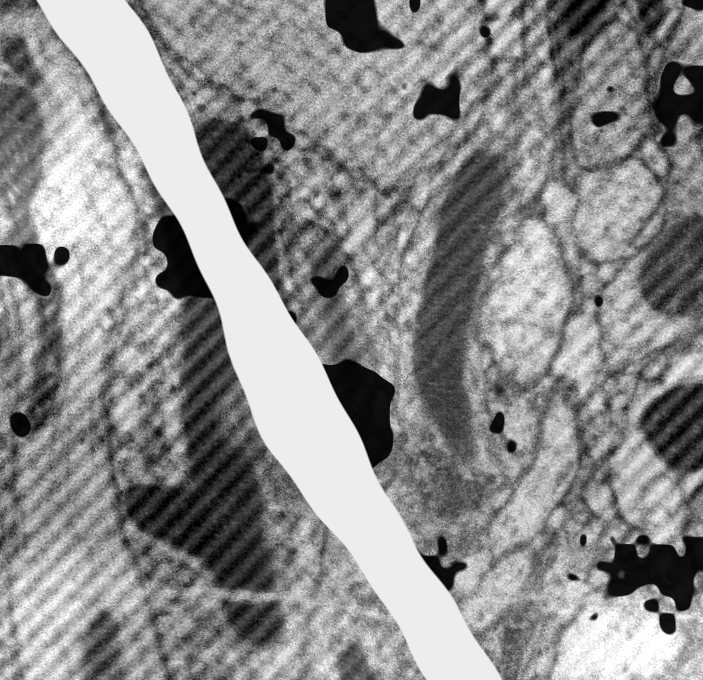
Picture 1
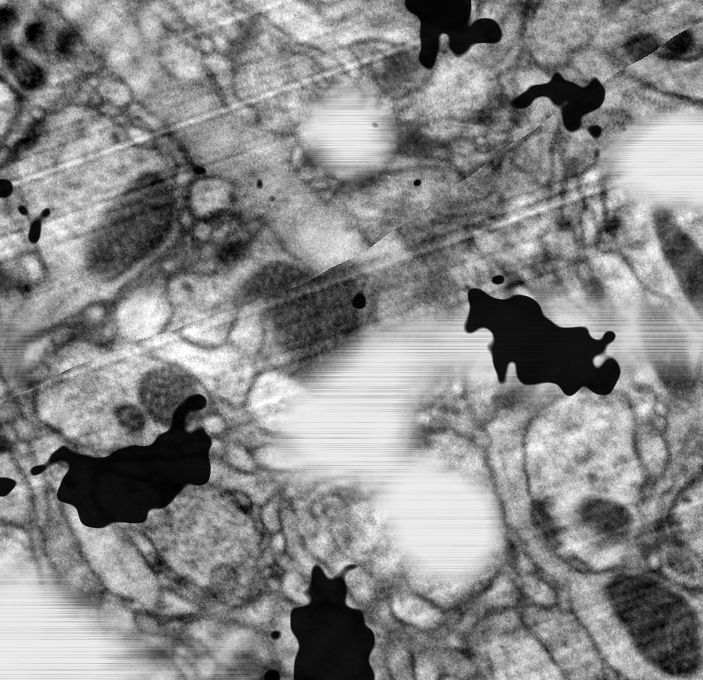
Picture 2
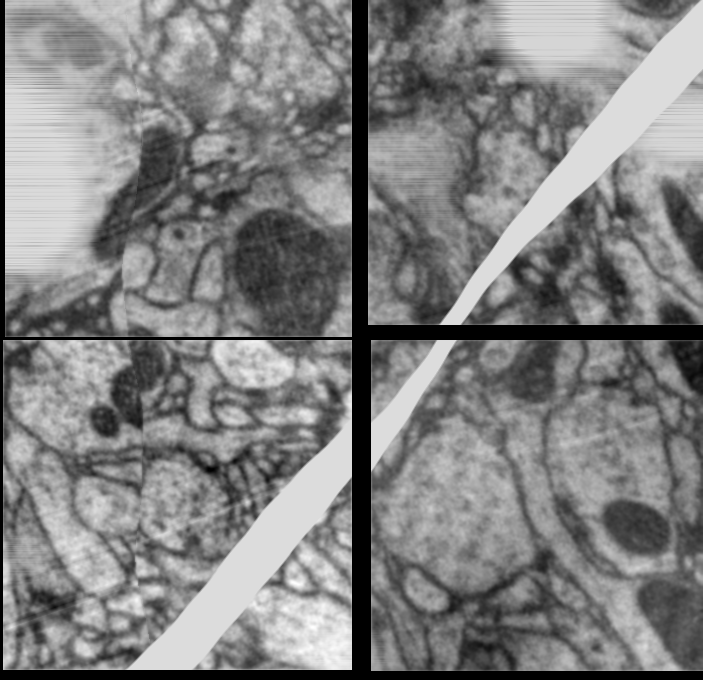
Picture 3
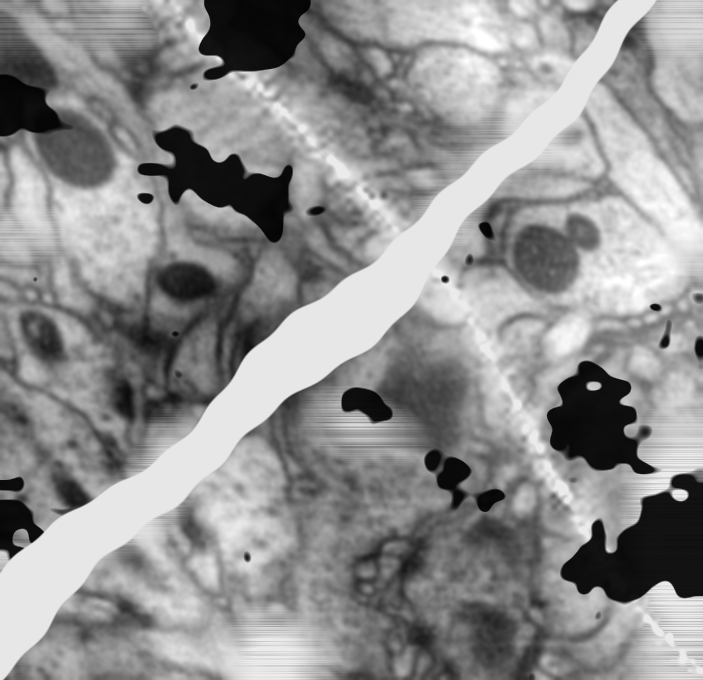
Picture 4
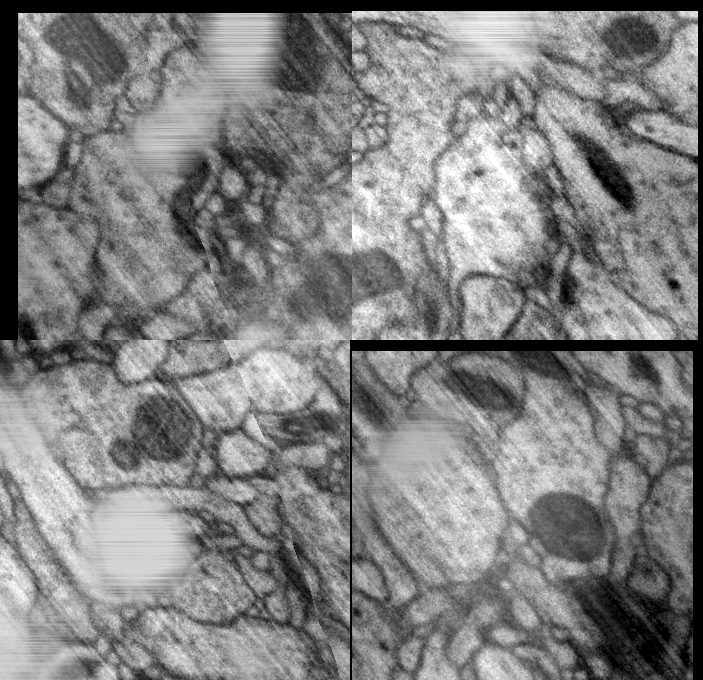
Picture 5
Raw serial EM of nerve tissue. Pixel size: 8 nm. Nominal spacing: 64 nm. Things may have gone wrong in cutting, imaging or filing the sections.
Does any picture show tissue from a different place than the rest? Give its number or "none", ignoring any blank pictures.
1

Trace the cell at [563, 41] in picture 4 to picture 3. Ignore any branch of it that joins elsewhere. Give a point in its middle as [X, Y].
[88, 612]

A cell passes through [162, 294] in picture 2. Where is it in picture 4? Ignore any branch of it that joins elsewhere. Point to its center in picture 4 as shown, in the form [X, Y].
[568, 335]

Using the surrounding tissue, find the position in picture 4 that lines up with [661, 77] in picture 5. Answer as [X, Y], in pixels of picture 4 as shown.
[93, 660]

